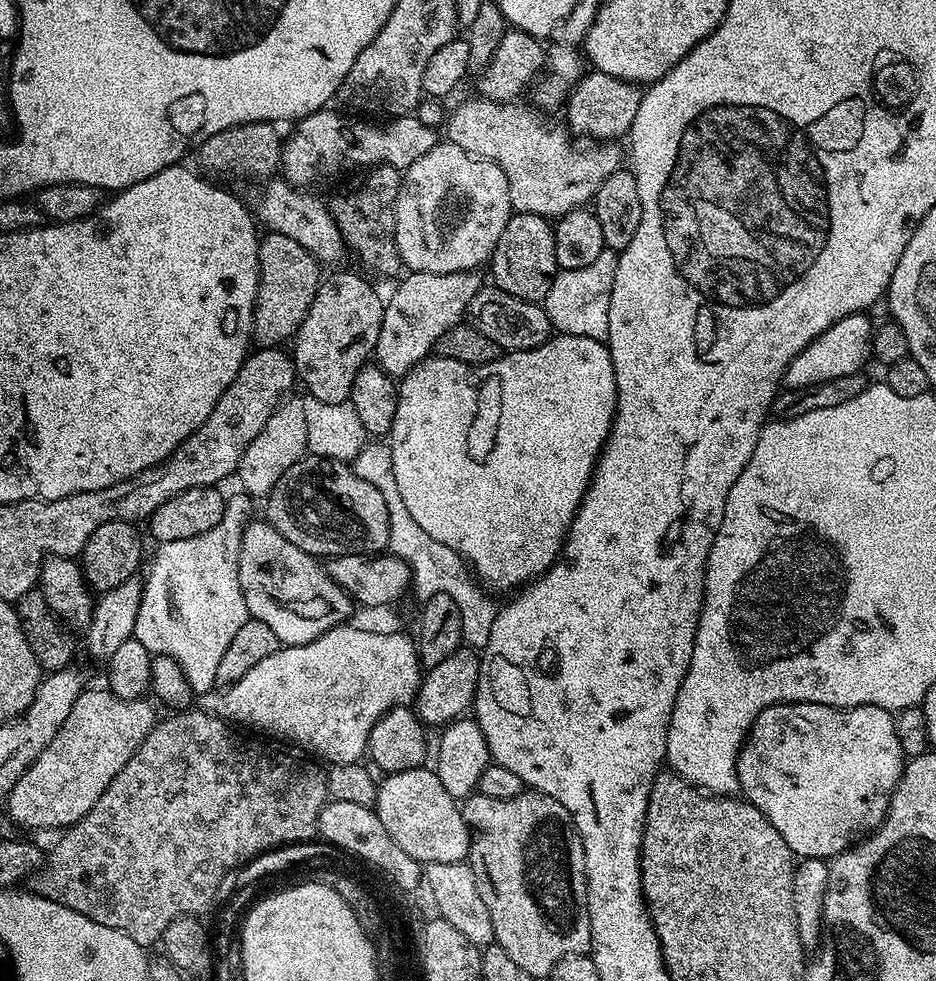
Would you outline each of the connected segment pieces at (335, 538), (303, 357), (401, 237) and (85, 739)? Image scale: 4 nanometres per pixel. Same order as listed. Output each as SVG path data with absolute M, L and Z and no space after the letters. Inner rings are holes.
M305 455L278 478L277 484L266 497L266 503L268 523L274 526L274 530L278 530L278 534L282 534L282 538L294 542L294 546L309 552L311 556L331 558L355 552L364 554L369 550L384 550L388 547L390 518L382 494L370 482L363 481L354 468L343 460Z
M336 272L320 281L318 294L290 348L304 392L321 402L342 403L352 394L354 378L376 351L385 301L356 272Z
M438 142L430 154L422 154L418 162L403 169L400 193L392 213L396 219L396 249L401 265L408 272L430 274L471 272L479 269L479 264L487 265L498 238L502 238L502 230L506 230L506 222L514 214L506 174L502 174L500 167L492 160L481 160L451 142Z
M85 687L83 692L78 694L78 702L70 706L70 715L66 722L54 734L50 746L42 750L39 758L28 767L18 778L11 792L6 797L6 813L12 820L13 825L24 828L60 828L67 830L83 818L102 798L106 786L114 782L118 770L130 762L134 750L150 734L150 730L157 724L158 715L152 704L147 704L147 699L123 700L115 696L107 687L92 688Z

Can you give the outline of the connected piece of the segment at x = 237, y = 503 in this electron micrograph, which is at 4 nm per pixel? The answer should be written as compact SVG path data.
M236 490L233 496L229 495L227 497L224 513L222 514L222 522L218 522L218 526L206 530L206 534L194 534L194 538L178 538L174 542L160 544L157 547L156 557L153 558L152 565L148 568L148 577L143 577L142 580L144 593L142 594L142 602L138 606L138 622L136 623L134 638L138 642L142 642L142 646L146 646L146 650L152 653L153 657L168 656L173 659L181 667L182 674L185 676L185 680L189 684L191 691L196 694L210 692L217 687L216 675L218 674L218 665L222 659L222 654L226 654L226 650L230 647L230 641L233 640L234 634L238 634L238 630L242 630L242 626L250 618L244 591L240 585L240 551L242 550L244 528L254 516L254 513L252 513L252 503L254 503L252 496L243 490Z

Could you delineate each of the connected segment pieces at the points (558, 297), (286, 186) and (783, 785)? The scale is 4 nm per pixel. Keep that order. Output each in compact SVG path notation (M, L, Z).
M604 249L597 259L579 270L557 271L542 306L553 327L563 335L605 341L609 332L610 294L613 293L618 254Z
M272 178L260 192L260 201L254 204L254 216L267 231L286 234L286 238L294 238L298 246L306 246L315 260L321 265L336 264L346 256L344 235L332 217L329 205L324 204L311 191L295 187L283 178Z
M775 704L758 714L758 718L752 724L752 729L748 731L748 736L744 740L744 745L740 747L740 753L736 759L736 783L743 799L752 804L786 838L786 846L797 857L807 858L819 856L821 858L835 858L841 852L847 852L853 844L861 838L879 828L880 823L888 814L888 804L892 800L894 790L898 786L900 776L904 773L906 757L902 750L902 742L898 742L898 730L896 729L896 717L893 713L878 706L858 706L857 708L831 708L821 704Z

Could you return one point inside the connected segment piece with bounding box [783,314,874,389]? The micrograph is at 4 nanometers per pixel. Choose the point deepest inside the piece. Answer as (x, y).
(842, 350)

